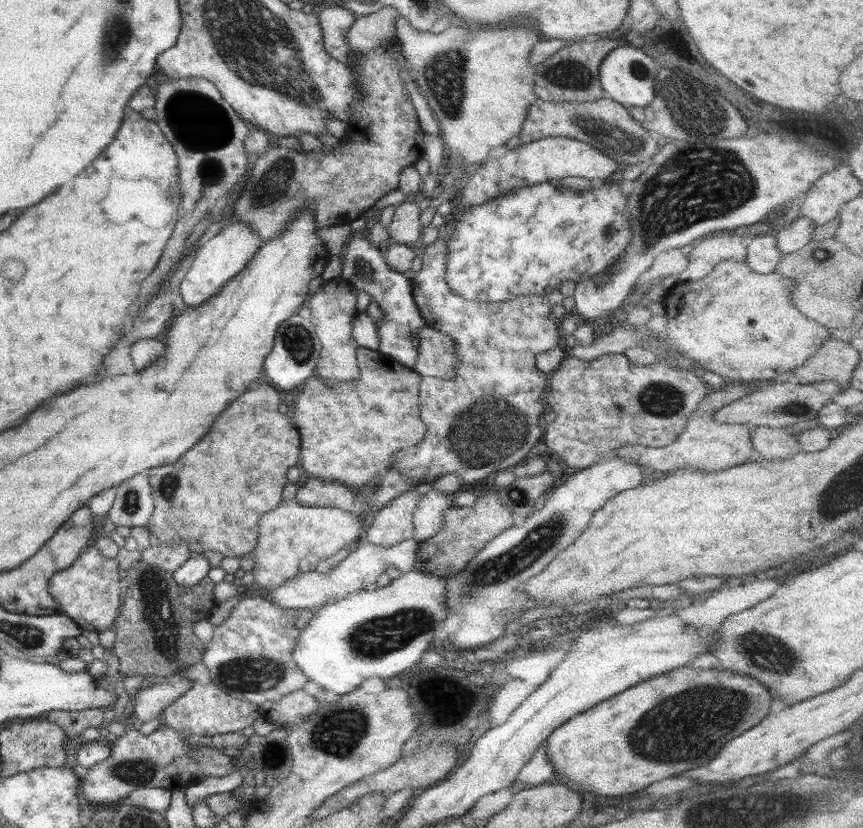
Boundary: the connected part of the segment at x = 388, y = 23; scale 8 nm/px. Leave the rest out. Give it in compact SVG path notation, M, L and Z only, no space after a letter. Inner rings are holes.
M384 6L378 12L357 16L354 24L347 31L347 43L356 54L368 52L397 40L395 19L398 18L397 8Z

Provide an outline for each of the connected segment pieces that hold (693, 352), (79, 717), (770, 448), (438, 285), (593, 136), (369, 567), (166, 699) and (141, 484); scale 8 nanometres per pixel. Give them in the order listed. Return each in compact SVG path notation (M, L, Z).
M720 262L714 270L710 271L708 276L705 276L700 280L679 281L677 285L674 286L674 289L666 293L663 302L665 306L665 316L668 318L668 325L665 331L666 338L670 340L670 344L676 344L676 346L673 347L677 351L679 359L692 359L700 365L702 371L709 370L719 374L726 379L726 382L743 382L744 380L745 382L748 382L751 380L760 380L763 383L768 383L769 381L780 379L782 374L786 374L788 371L793 372L796 368L804 366L806 361L808 361L808 359L810 359L810 357L812 357L812 355L814 355L814 353L816 353L816 351L818 351L818 349L820 349L829 338L829 329L826 330L825 326L818 324L818 322L814 322L814 319L804 316L798 308L794 308L792 297L790 296L792 290L794 290L792 280L786 278L786 276L782 276L782 274L772 272L772 274L762 276L762 274L752 272L744 262Z
M95 708L81 711L48 711L46 714L42 714L38 720L48 720L57 724L68 738L80 736L80 733L90 726L103 730L108 723L104 719L103 709Z
M757 426L752 428L750 438L756 453L768 460L789 457L803 451L793 427Z
M437 240L437 243L430 245L419 245L420 258L422 260L422 267L417 272L416 277L412 282L412 293L414 297L414 304L418 306L418 310L425 320L426 326L435 328L436 331L441 331L444 335L450 336L450 339L456 343L456 359L458 359L458 366L456 367L456 376L453 379L438 379L427 378L421 376L412 369L408 369L400 362L390 359L389 356L381 354L377 350L368 350L368 348L359 347L357 349L358 369L360 370L360 378L351 383L350 381L342 381L337 386L324 386L324 381L318 377L311 377L306 379L303 384L302 392L298 394L296 406L294 406L294 422L293 425L299 432L299 437L302 438L300 458L304 460L304 468L308 475L312 478L323 479L326 481L338 481L348 488L354 489L355 492L360 492L363 486L372 485L389 470L398 470L398 474L404 474L412 480L417 480L422 484L427 480L436 480L440 476L452 474L458 476L461 484L474 485L477 481L487 480L492 478L493 474L507 470L518 464L520 460L528 455L532 447L542 437L542 428L538 426L538 416L544 410L542 403L542 394L546 388L546 375L534 368L536 355L550 351L557 348L560 342L558 335L558 327L560 322L554 317L550 317L552 306L548 303L545 296L538 296L537 294L529 294L528 296L520 296L512 300L504 302L478 302L466 300L457 294L454 294L445 281L446 265L445 253L447 250L446 241Z
M609 96L593 101L547 101L537 98L529 106L519 137L522 145L546 137L565 136L591 144L613 158L621 168L646 165L659 152L657 138L638 124L627 107Z
M407 538L394 546L379 547L361 540L354 545L348 556L327 574L323 575L315 570L303 572L291 578L286 584L270 589L272 600L282 608L316 610L333 598L342 598L357 590L374 589L380 575L386 573L389 566L394 566L402 574L415 568L417 543L414 538Z
M174 675L168 681L165 684L152 683L133 695L129 712L135 714L140 723L160 718L161 712L192 685L186 676Z
M141 473L115 487L115 499L106 518L116 526L147 526L154 509L151 484Z

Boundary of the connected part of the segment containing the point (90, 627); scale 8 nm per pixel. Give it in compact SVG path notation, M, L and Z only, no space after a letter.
M88 546L72 563L72 566L60 570L49 580L49 593L60 603L62 613L68 616L84 631L99 633L115 629L121 606L121 579L118 575L119 562L106 558L94 546Z

